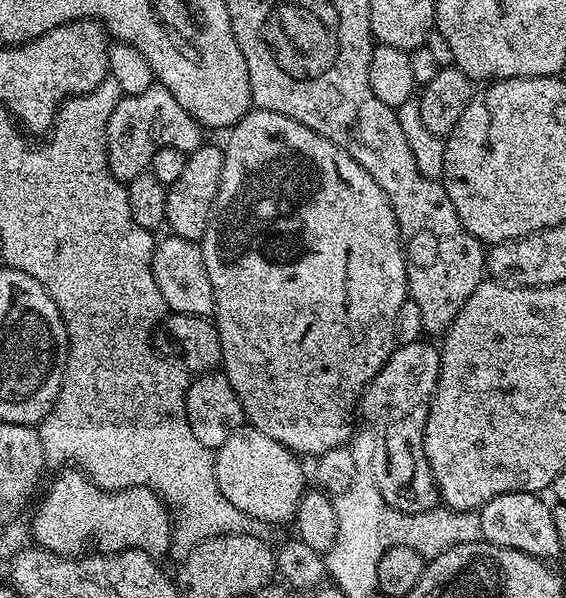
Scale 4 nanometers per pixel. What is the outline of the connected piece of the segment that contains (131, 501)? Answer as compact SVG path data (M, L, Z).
M65 467L58 473L61 474L50 483L37 514L31 517L31 537L40 548L60 557L75 558L88 554L92 545L97 553L138 549L154 559L164 558L168 554L169 544L173 542L173 522L165 502L157 494L149 489L101 489L76 467Z

